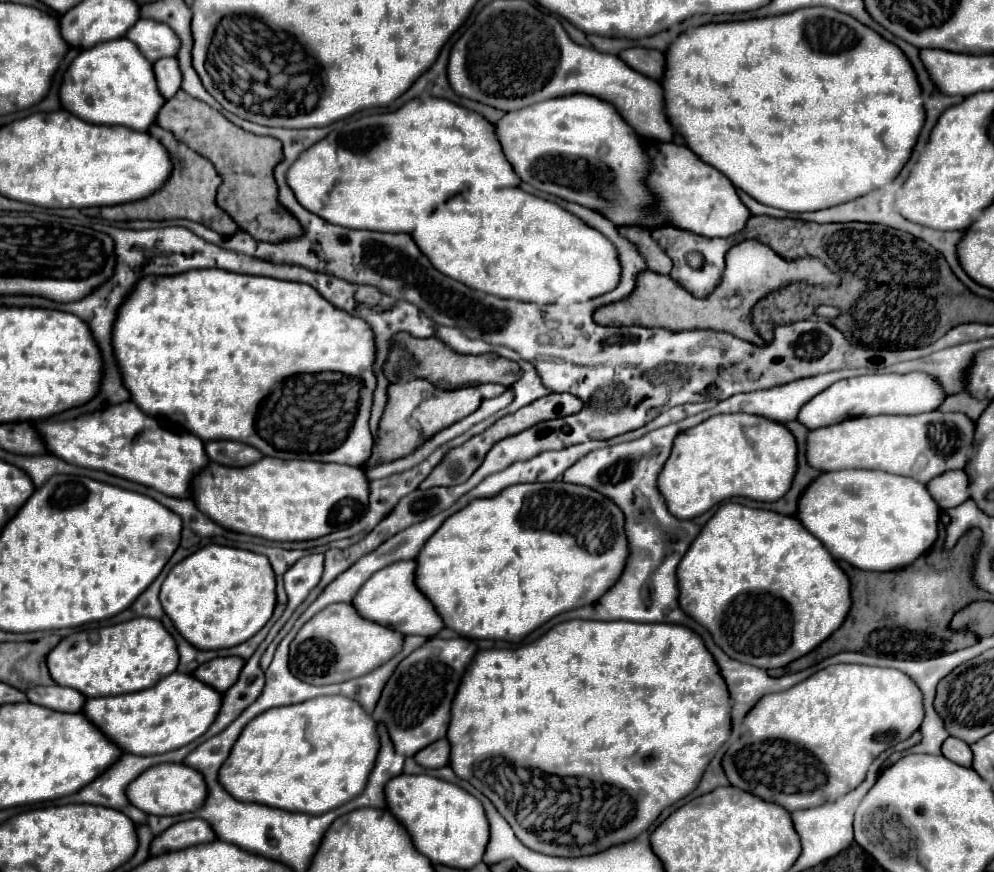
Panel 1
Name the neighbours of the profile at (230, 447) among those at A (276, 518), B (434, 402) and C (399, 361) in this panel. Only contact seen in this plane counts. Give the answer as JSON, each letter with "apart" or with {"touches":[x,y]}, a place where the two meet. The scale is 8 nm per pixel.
{"A":{"touches":[234,466]},"B":"apart","C":"apart"}

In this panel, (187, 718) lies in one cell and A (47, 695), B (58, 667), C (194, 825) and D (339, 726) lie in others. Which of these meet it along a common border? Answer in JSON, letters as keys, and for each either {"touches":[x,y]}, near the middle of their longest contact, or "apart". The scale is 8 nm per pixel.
{"A":{"touches":[82,705]},"B":{"touches":[133,691]},"C":"apart","D":"apart"}

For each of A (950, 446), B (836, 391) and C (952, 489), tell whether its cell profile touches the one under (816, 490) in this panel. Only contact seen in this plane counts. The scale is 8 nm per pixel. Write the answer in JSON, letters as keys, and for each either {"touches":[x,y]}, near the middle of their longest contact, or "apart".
{"A":{"touches":[877,469]},"B":"apart","C":{"touches":[932,498]}}

